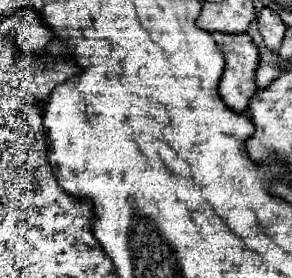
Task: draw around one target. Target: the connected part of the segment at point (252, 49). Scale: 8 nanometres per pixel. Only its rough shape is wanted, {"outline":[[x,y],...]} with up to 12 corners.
{"outline":[[212,32],[226,68],[220,96],[244,112],[260,48],[248,34]]}

